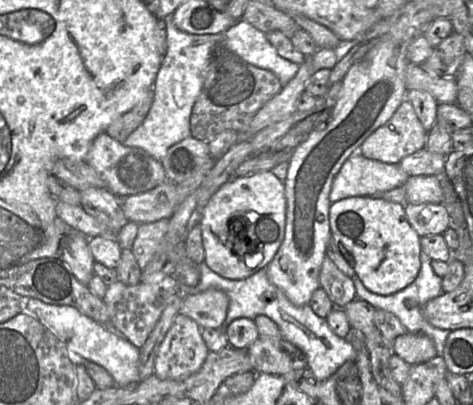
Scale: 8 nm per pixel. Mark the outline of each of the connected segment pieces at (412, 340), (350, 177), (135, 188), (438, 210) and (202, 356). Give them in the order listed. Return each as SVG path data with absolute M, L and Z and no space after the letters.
M406 333L393 341L394 354L408 365L427 362L437 356L434 342L423 333Z
M360 152L351 155L334 179L329 199L331 203L372 195L402 187L409 175L398 164L368 159Z
M104 132L93 140L85 162L104 180L106 188L120 198L147 192L167 181L161 161L140 148L121 144Z
M407 204L405 212L410 225L421 238L443 235L451 226L451 218L444 204Z
M178 314L159 346L153 371L161 380L184 379L197 372L205 362L209 350L202 338L201 327L191 318Z

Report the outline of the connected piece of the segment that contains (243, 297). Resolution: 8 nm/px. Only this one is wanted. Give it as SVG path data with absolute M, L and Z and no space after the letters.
M206 263L199 265L200 280L194 289L185 294L194 294L208 289L218 289L229 297L229 307L224 327L238 318L254 320L258 315L264 315L274 321L283 339L299 348L305 355L307 368L318 381L325 381L346 361L354 359L356 350L350 340L340 338L329 327L325 318L314 313L310 305L296 306L268 278L267 268L263 268L252 276L242 280L224 278L214 272Z

